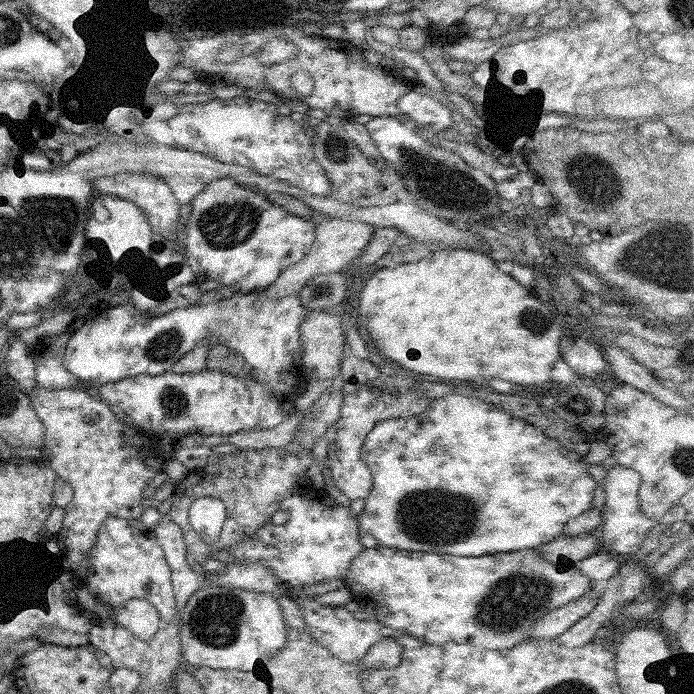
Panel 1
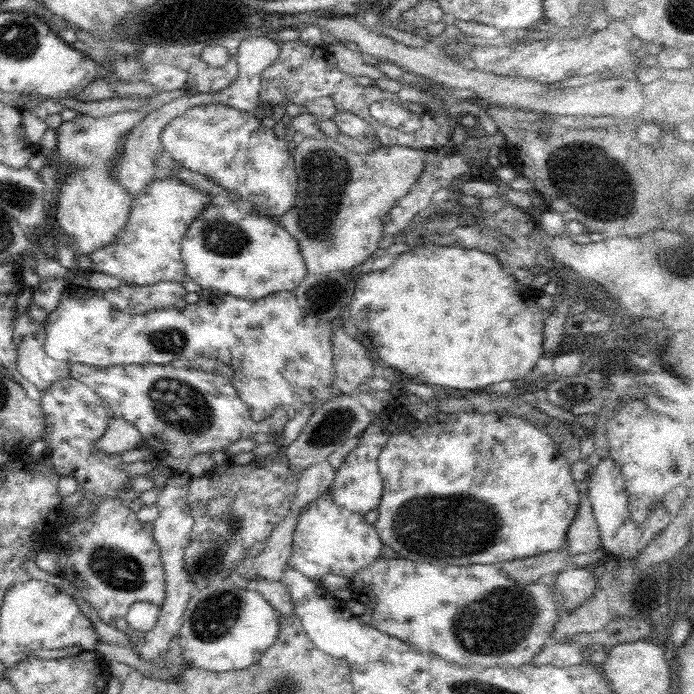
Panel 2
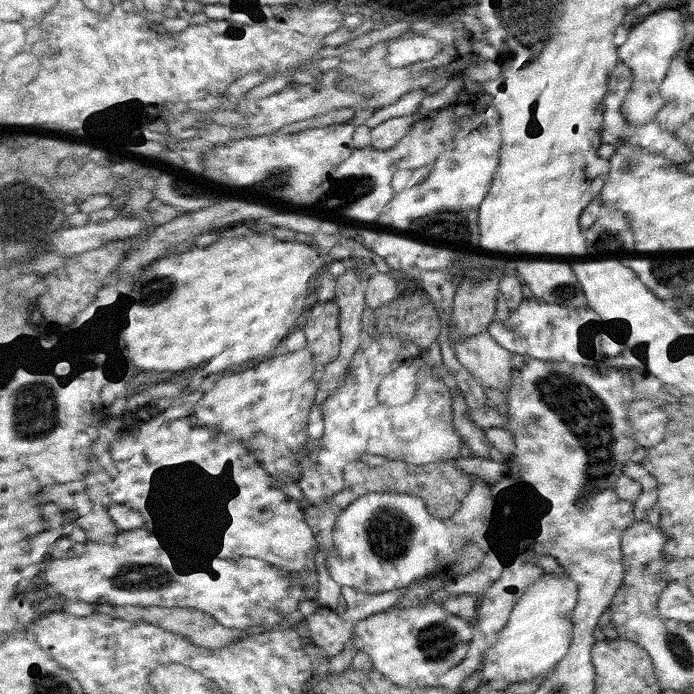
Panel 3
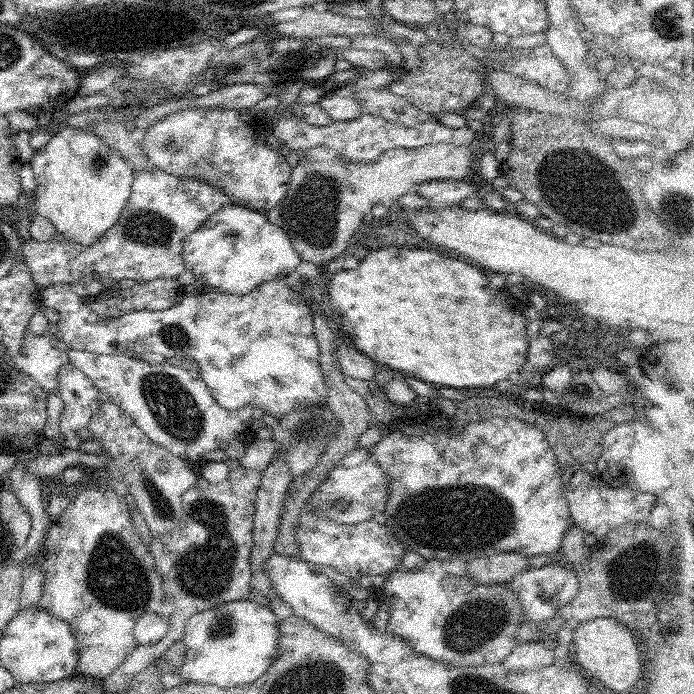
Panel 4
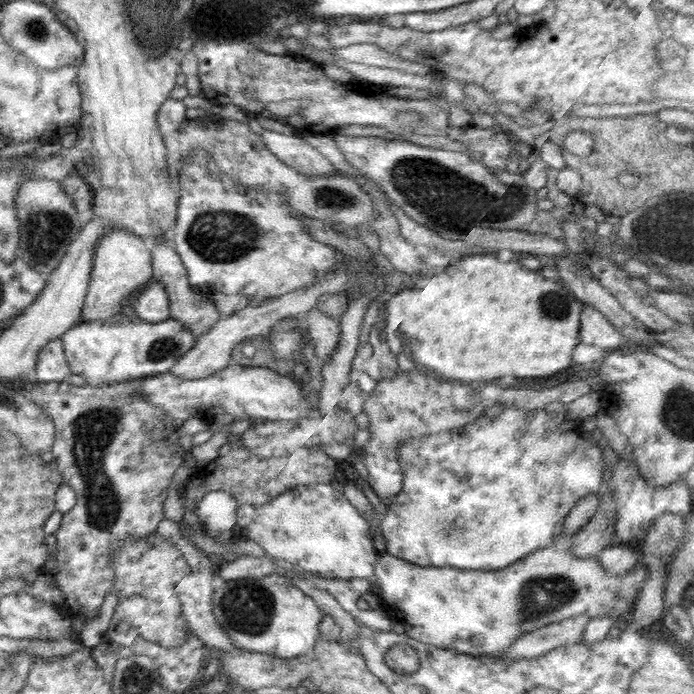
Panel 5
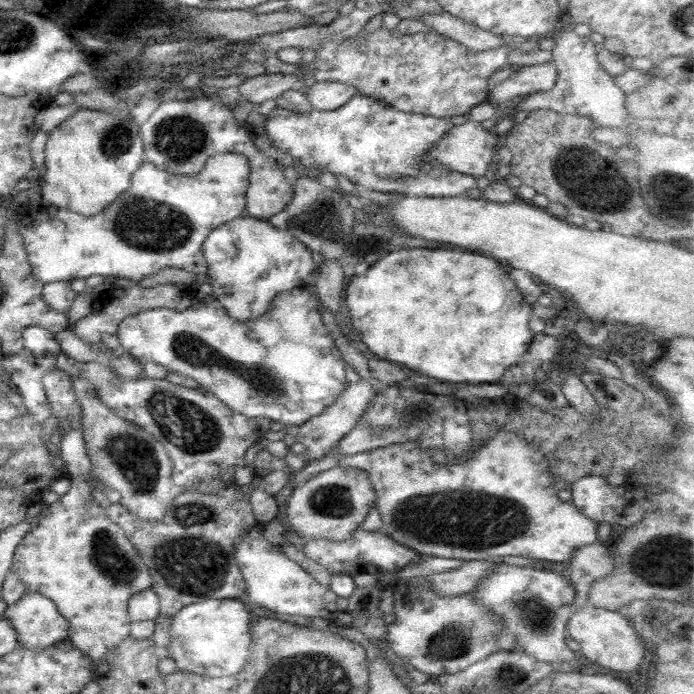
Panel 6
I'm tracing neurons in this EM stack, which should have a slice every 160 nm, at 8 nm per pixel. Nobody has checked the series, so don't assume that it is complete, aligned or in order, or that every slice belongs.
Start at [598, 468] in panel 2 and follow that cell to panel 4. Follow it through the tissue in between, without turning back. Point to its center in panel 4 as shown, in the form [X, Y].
[596, 510]

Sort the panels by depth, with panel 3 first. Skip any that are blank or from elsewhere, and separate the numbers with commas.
3, 5, 1, 2, 4, 6

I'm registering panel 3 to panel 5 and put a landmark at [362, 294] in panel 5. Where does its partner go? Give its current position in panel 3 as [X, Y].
[343, 266]

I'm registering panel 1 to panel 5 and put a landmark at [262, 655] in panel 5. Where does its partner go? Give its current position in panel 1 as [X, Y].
[238, 668]

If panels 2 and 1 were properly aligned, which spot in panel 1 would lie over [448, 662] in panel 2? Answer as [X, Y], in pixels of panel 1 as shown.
[456, 654]

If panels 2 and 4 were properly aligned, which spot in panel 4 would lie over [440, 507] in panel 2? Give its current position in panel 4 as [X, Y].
[452, 499]

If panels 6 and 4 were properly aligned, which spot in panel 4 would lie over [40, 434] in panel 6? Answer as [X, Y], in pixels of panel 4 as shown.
[49, 417]

